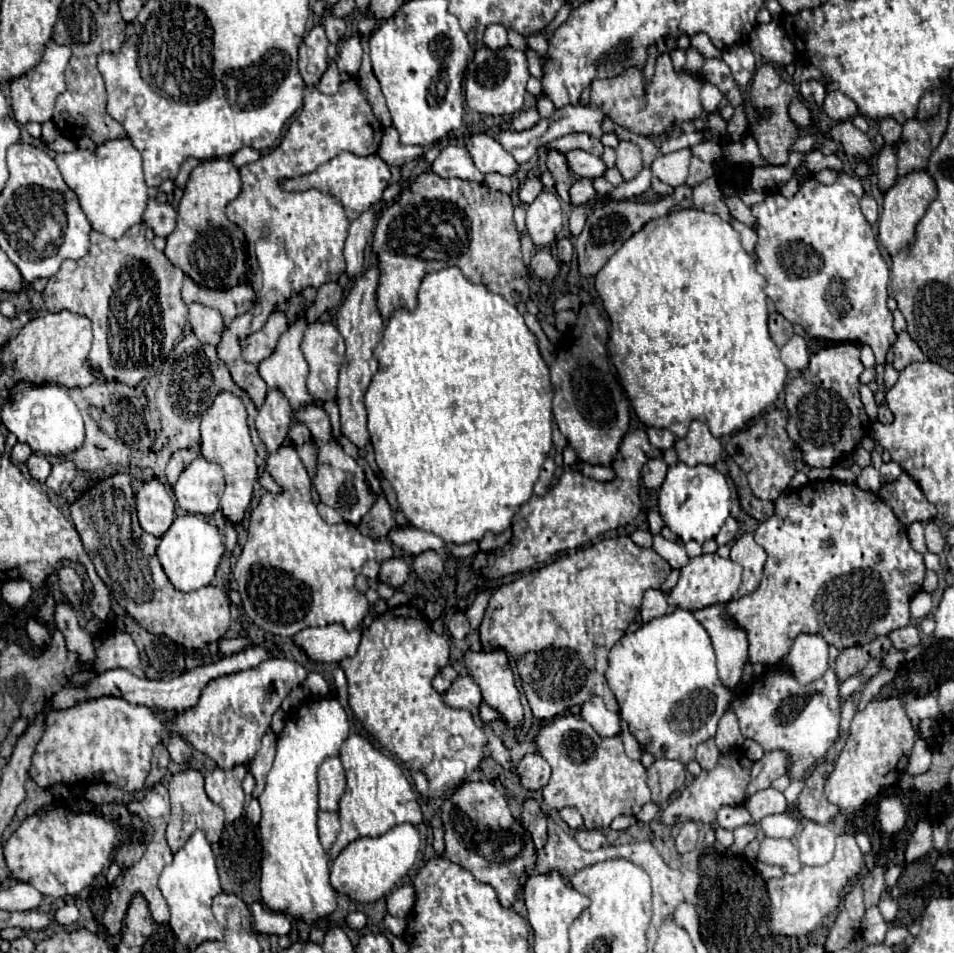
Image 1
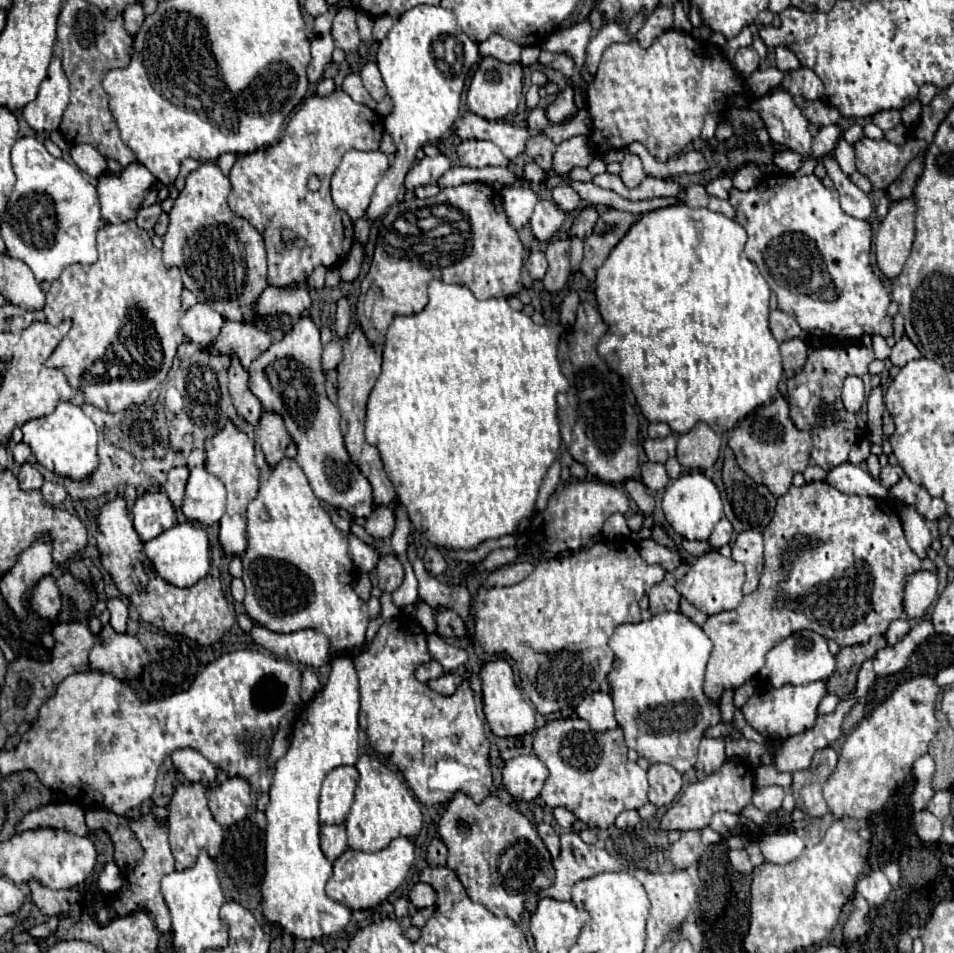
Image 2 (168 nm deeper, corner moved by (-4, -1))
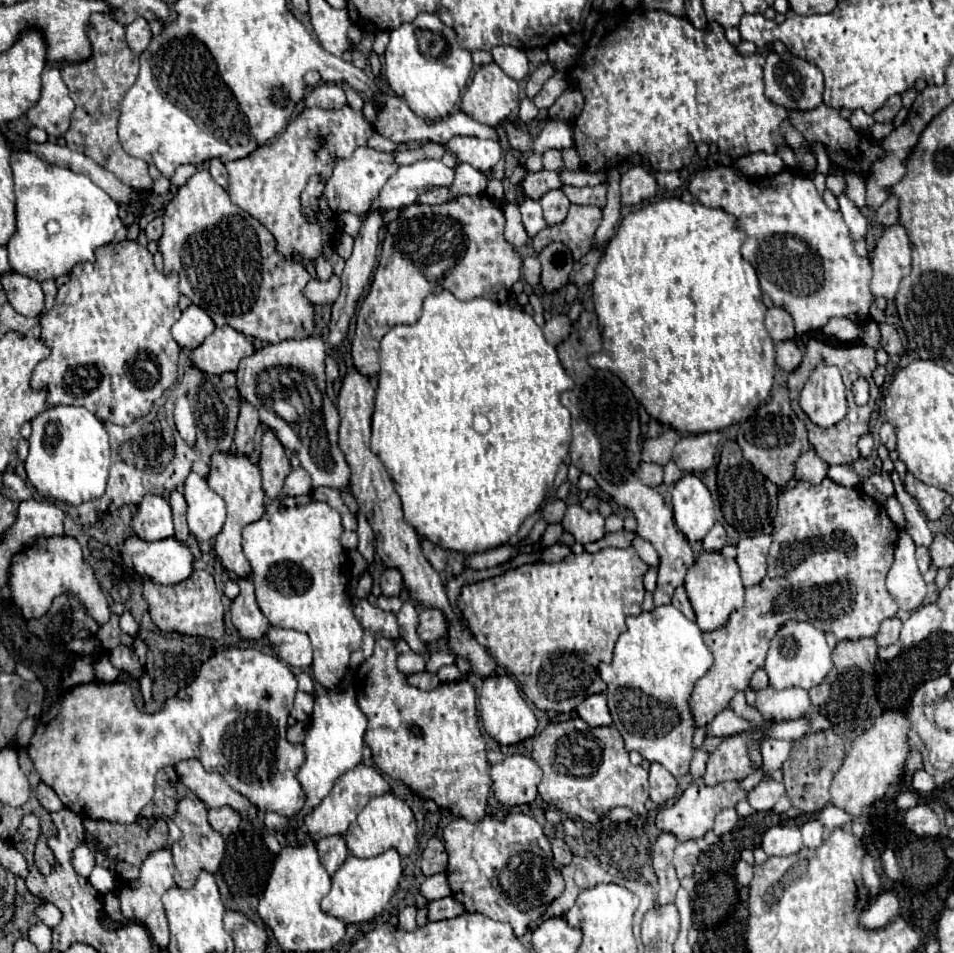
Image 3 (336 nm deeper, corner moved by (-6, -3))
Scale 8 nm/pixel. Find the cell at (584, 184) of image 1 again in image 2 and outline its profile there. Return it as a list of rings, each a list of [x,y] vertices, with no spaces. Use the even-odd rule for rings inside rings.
[[[565,185],[555,187],[551,193],[553,193],[553,201],[555,201],[555,205],[557,205],[561,211],[565,211],[565,213],[575,211],[577,205],[579,205],[579,201],[581,201],[579,195],[577,195],[571,187],[565,187]]]

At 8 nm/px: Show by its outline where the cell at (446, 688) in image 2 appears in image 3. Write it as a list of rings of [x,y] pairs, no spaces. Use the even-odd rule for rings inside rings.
[[[419,673],[419,675],[409,675],[407,681],[413,685],[413,687],[419,687],[423,691],[431,691],[431,689],[437,689],[441,685],[439,677],[433,675],[433,673]]]

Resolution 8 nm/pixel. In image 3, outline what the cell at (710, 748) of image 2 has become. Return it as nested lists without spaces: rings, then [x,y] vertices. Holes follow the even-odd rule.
[[[695,749],[695,755],[693,755],[693,761],[691,761],[691,771],[689,773],[693,777],[703,777],[707,759],[709,759],[709,753],[705,749]]]

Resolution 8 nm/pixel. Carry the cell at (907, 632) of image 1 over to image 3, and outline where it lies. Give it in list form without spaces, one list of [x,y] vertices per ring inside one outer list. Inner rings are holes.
[[[897,617],[883,621],[883,623],[881,623],[879,633],[875,635],[875,641],[879,643],[879,647],[889,647],[889,645],[897,643],[897,641],[899,641],[899,631],[901,631],[901,625],[903,625],[903,623],[901,623]]]

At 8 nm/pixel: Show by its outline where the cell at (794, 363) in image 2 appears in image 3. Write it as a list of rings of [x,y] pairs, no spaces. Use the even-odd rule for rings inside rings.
[[[783,341],[775,345],[777,349],[777,367],[785,369],[785,371],[795,371],[795,367],[799,367],[799,363],[803,361],[803,355],[797,347],[795,341]]]

